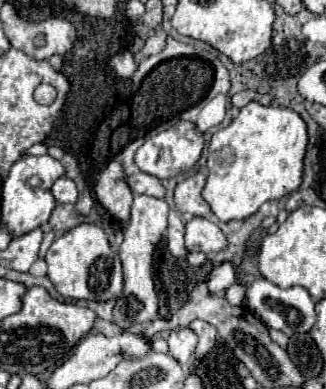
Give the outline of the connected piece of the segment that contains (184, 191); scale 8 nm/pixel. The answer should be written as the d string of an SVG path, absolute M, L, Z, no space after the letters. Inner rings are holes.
M200 170L192 172L182 182L178 182L178 186L174 190L174 202L180 212L184 212L188 216L204 216L204 218L208 218L212 214L210 206L204 202L202 194L200 194L204 188L204 182L206 182L206 176Z

